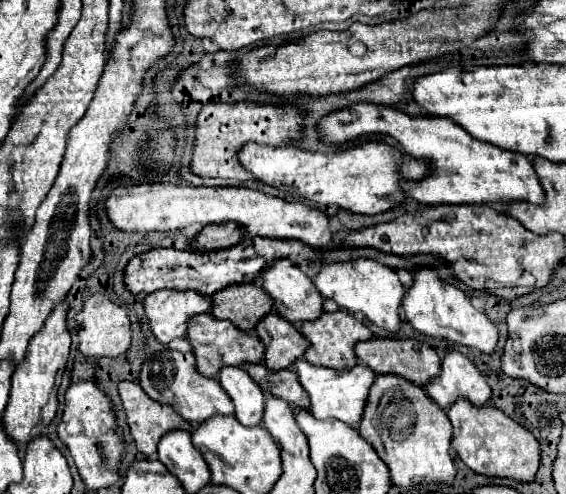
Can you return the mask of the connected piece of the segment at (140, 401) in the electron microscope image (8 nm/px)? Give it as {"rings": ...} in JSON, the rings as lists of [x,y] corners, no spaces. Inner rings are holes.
{"rings":[[[121,381],[119,383],[119,395],[121,395],[121,401],[123,401],[123,407],[125,407],[125,413],[127,413],[127,423],[131,427],[131,435],[135,439],[135,445],[141,453],[145,453],[147,457],[155,457],[157,455],[157,443],[159,439],[173,431],[173,429],[185,429],[185,431],[191,431],[191,423],[181,419],[181,415],[177,415],[173,411],[173,407],[169,405],[161,405],[153,399],[149,399],[149,395],[139,387],[139,383],[133,383],[133,381]]]}

